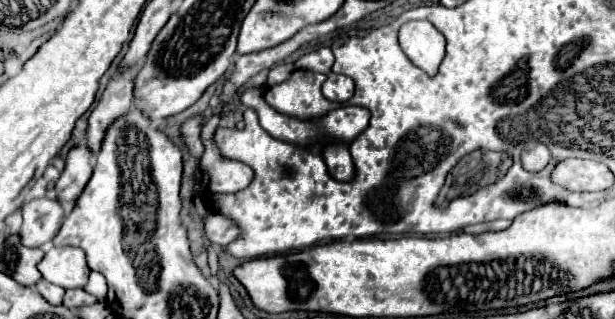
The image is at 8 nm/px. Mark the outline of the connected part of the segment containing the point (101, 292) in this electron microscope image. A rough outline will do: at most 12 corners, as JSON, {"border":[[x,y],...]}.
{"border":[[91,271],[84,288],[88,293],[104,300],[108,286],[104,276]]}

